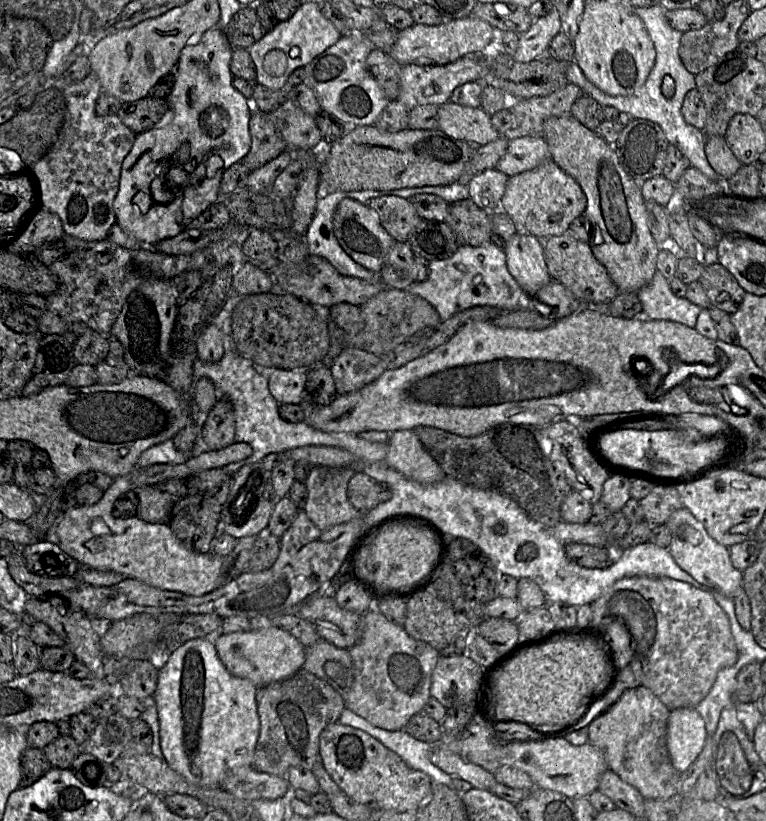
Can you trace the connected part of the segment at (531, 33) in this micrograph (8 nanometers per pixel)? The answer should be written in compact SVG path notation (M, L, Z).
M553 9L541 18L534 20L528 31L519 34L518 46L512 56L516 62L530 62L548 53L552 38L561 30L558 11Z

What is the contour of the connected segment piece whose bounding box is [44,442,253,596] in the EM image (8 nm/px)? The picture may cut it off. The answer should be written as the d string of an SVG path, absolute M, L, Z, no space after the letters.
M236 442L220 450L201 451L182 464L136 467L130 473L113 479L102 499L94 505L75 506L60 513L44 539L56 543L81 567L110 570L162 590L189 596L207 594L228 581L223 570L222 557L212 551L202 554L189 550L174 536L167 522L152 524L138 517L114 518L111 514L113 505L124 492L155 486L170 479L188 479L202 471L246 459L252 452L253 448L248 443Z

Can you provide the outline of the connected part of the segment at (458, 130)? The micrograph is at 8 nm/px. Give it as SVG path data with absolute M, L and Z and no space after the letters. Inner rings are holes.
M448 101L438 106L438 129L457 140L484 146L498 137L491 116L481 107L462 106Z

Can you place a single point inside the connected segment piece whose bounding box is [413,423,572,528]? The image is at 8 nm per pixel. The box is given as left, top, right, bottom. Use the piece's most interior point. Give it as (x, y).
(514, 460)

